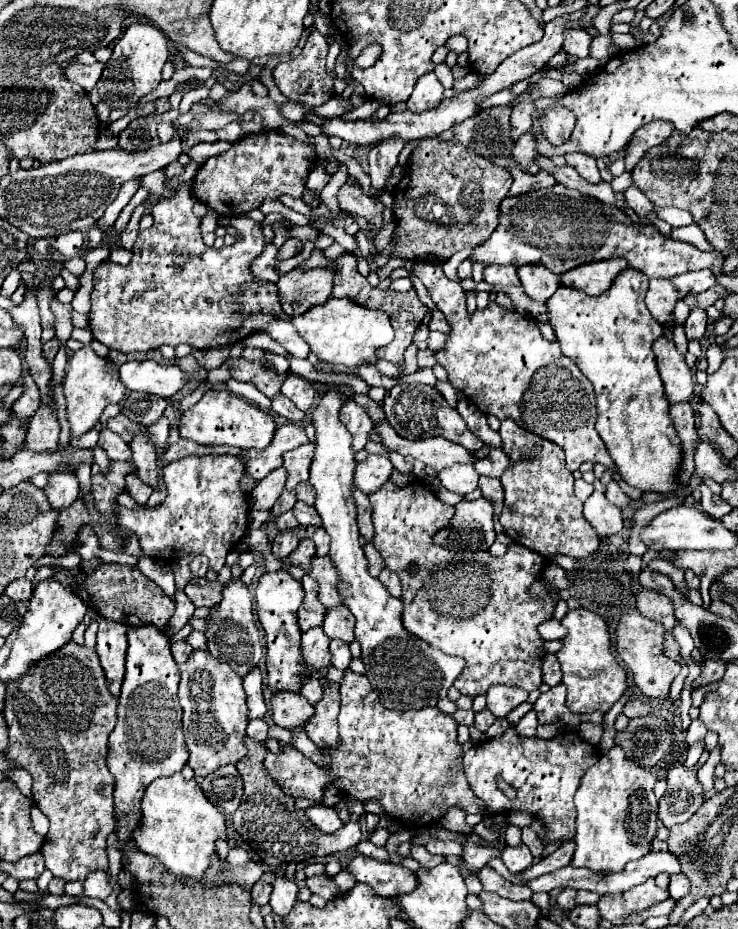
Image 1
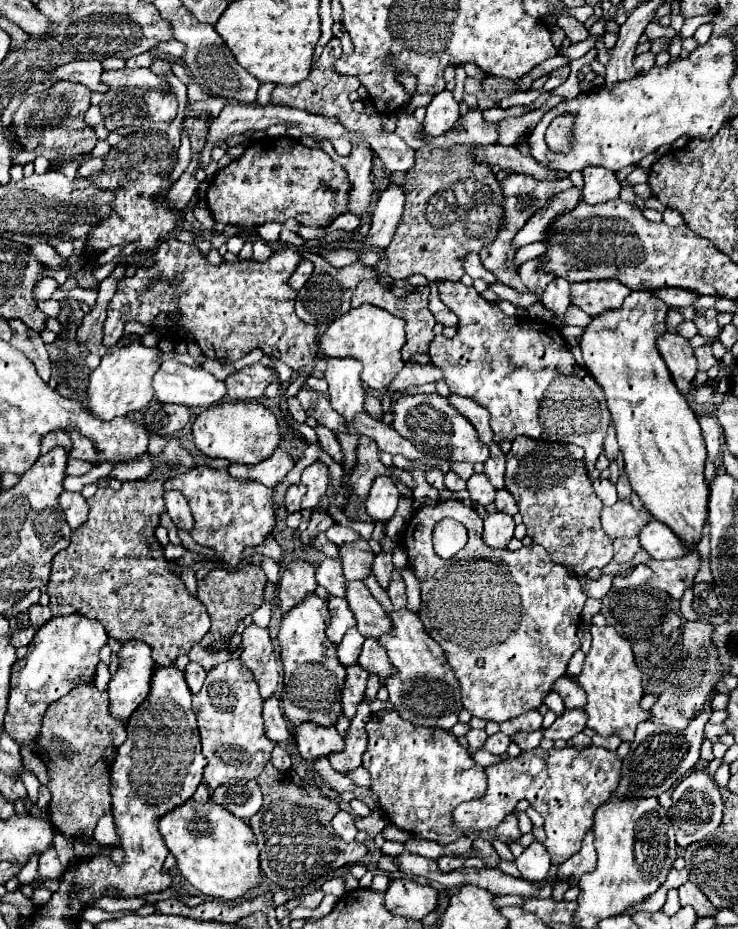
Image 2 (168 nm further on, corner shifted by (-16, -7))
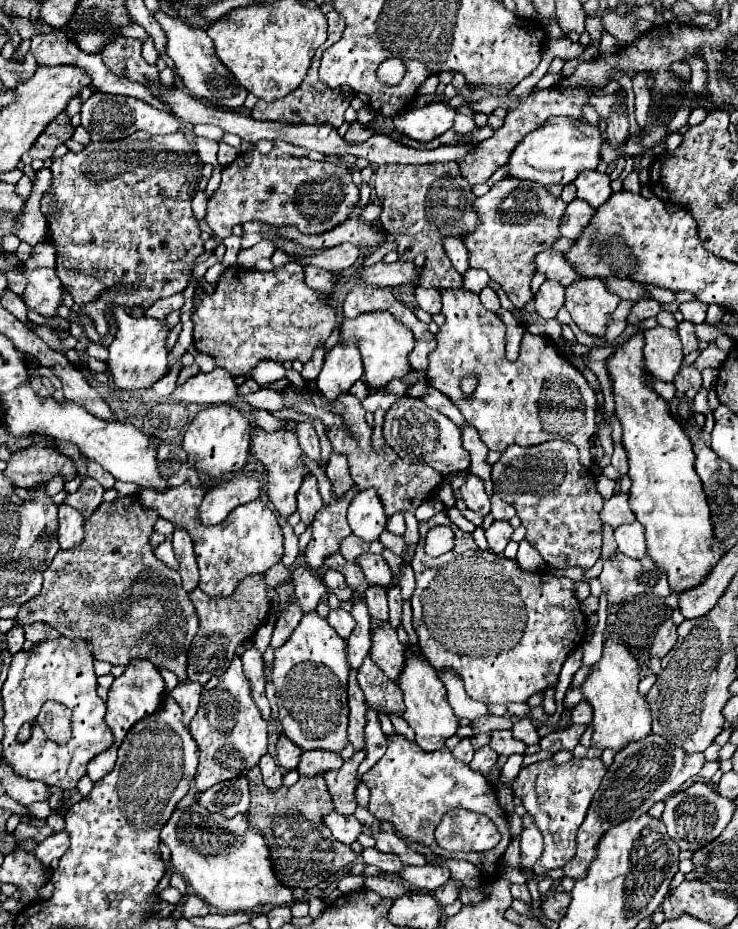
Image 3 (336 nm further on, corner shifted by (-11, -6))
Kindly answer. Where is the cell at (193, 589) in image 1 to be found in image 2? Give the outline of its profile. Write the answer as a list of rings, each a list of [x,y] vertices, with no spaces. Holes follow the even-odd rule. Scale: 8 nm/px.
[[[242,567],[240,571],[224,571],[224,569],[212,569],[204,579],[198,581],[198,599],[206,605],[208,615],[212,619],[210,631],[204,635],[204,639],[194,645],[188,653],[188,659],[202,665],[204,671],[210,671],[216,667],[216,663],[224,663],[230,659],[230,645],[228,641],[236,633],[238,621],[246,619],[264,603],[264,589],[266,589],[266,575],[260,567]]]

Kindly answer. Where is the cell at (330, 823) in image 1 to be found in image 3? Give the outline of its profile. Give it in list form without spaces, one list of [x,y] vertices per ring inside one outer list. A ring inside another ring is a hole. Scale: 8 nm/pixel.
[[[331,812],[325,816],[325,824],[329,826],[333,838],[343,844],[353,844],[361,834],[361,822],[355,816],[341,816],[339,812]]]

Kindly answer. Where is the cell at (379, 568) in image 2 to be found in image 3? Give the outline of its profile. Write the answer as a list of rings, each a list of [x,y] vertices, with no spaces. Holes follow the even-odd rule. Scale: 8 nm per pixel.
[[[369,586],[365,590],[365,602],[369,606],[369,614],[373,620],[387,620],[387,588],[385,586]]]

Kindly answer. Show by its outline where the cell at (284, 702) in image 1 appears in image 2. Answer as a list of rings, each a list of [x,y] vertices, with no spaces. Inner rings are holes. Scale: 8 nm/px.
[[[304,723],[304,727],[294,729],[298,753],[306,761],[316,761],[320,757],[328,757],[332,753],[344,751],[344,739],[338,735],[334,727],[312,727],[312,723]]]

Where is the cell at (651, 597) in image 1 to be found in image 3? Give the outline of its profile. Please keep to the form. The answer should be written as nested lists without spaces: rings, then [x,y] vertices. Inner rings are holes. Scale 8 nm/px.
[[[667,620],[667,622],[661,624],[649,652],[651,652],[651,656],[663,658],[675,646],[675,642],[677,642],[677,626],[671,620]]]

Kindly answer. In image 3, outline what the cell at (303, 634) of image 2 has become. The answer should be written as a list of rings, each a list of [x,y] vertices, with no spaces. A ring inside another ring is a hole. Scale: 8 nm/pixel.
[[[315,610],[305,614],[291,634],[291,638],[275,650],[275,666],[273,666],[273,680],[275,680],[275,696],[279,704],[279,720],[283,732],[291,742],[295,742],[301,750],[331,750],[341,752],[347,744],[347,674],[351,666],[347,662],[347,646],[345,640],[331,630],[329,622],[321,618]]]

